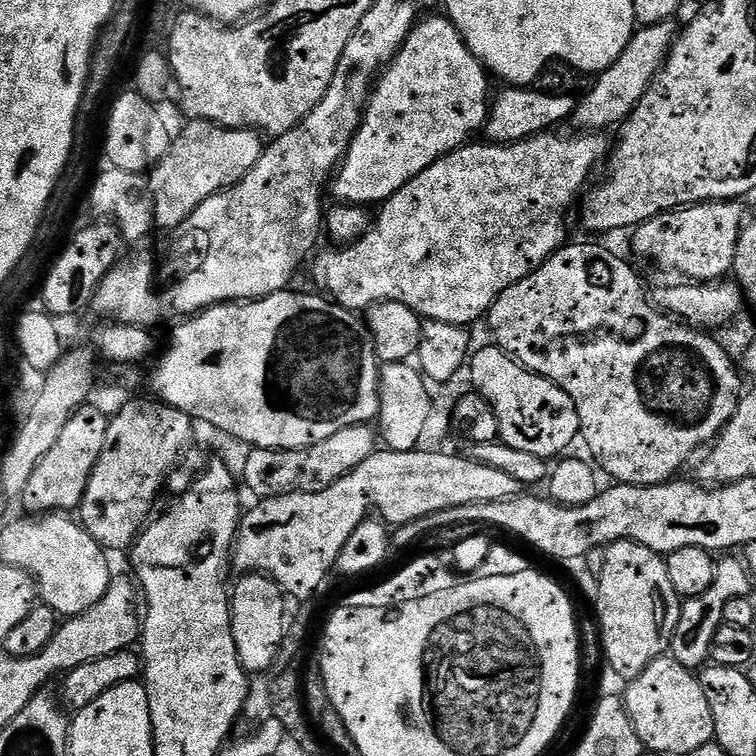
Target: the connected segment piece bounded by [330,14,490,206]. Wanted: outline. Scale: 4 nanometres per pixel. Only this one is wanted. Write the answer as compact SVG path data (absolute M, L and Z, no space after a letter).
M425 15L423 19L413 28L412 33L406 38L404 45L400 47L400 53L388 64L387 68L381 71L378 79L375 81L374 87L368 97L368 105L364 108L364 116L360 120L358 130L354 134L354 138L348 147L348 153L344 155L340 162L339 168L336 169L331 181L330 192L337 196L336 200L341 205L361 205L361 206L379 206L398 190L402 190L402 186L406 186L406 182L410 182L418 174L422 174L422 170L426 170L434 162L438 162L446 154L450 154L455 148L462 148L465 144L473 139L475 132L479 133L484 125L488 122L488 114L490 111L490 92L488 96L488 80L489 73L478 58L474 58L474 54L470 54L470 50L466 46L464 39L460 37L460 31L452 25L452 21L447 15L440 16Z

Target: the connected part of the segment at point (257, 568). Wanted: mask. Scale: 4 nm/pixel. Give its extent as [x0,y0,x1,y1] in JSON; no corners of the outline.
[230,450,522,602]

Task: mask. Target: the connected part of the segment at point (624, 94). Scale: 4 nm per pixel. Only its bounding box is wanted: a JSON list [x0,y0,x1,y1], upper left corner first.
[571,19,678,134]

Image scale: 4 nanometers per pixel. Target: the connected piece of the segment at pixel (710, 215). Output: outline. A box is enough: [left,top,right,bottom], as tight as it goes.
[631,200,742,282]

